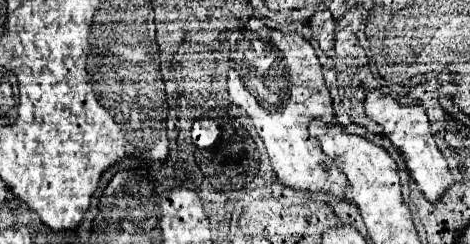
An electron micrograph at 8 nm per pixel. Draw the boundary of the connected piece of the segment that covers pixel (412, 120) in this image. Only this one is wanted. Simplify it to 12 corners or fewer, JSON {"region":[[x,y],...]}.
{"region":[[370,91],[366,117],[430,203],[454,183],[422,105]]}

